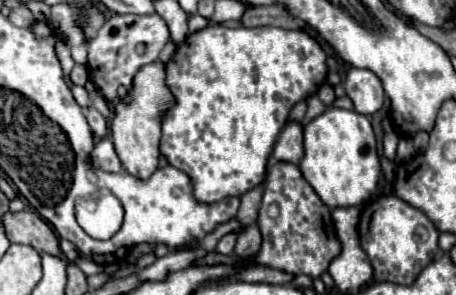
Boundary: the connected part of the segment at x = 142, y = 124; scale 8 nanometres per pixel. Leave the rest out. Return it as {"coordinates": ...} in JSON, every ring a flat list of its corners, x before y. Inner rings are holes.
{"coordinates":[[156,61,138,71,134,77,134,85,130,95,126,95,124,89,118,91,126,103,116,105,116,115,110,123,112,129,112,141,116,145,116,153,124,165,124,169,138,177,148,179,156,167,158,167,158,141,160,141,160,121,164,117,164,111,174,103,166,83,164,83,164,63]]}

